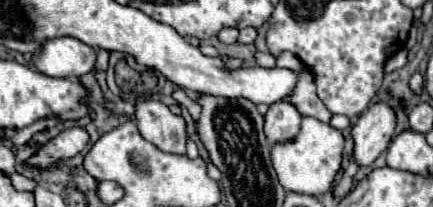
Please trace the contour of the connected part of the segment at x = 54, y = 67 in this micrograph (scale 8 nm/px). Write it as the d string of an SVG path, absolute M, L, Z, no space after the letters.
M56 38L42 44L42 52L36 54L36 68L50 78L80 78L92 72L96 64L96 50L76 38Z

